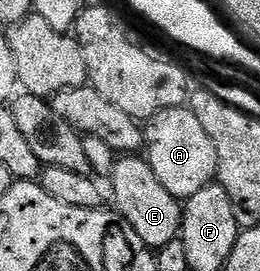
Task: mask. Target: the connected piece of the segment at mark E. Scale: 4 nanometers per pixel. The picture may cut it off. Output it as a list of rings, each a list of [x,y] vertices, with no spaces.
[[[122,156],[114,163],[114,172],[109,179],[114,189],[113,209],[132,224],[133,237],[139,238],[143,246],[161,248],[168,240],[179,237],[182,232],[183,203],[152,172],[150,163],[142,156]]]

